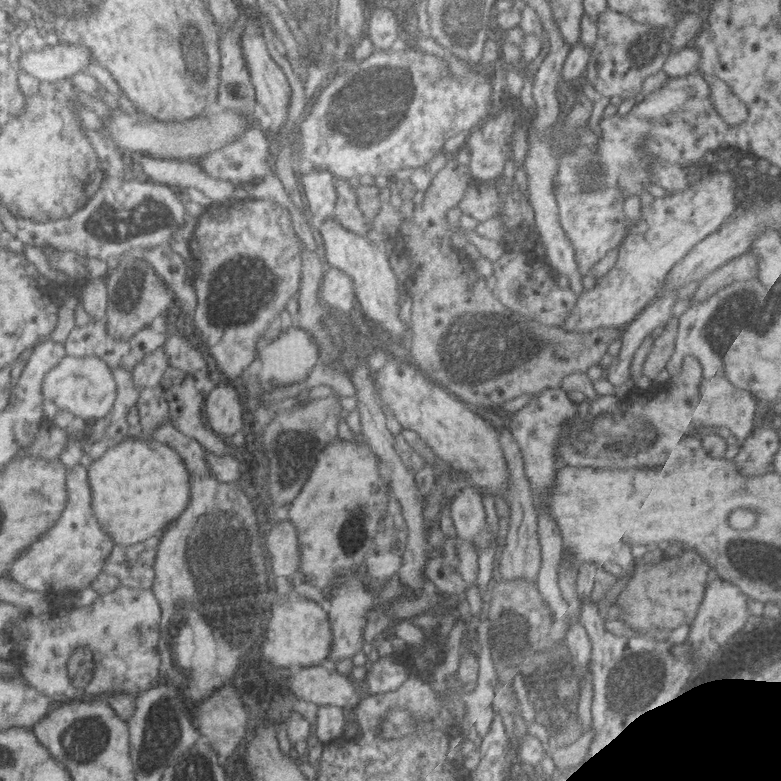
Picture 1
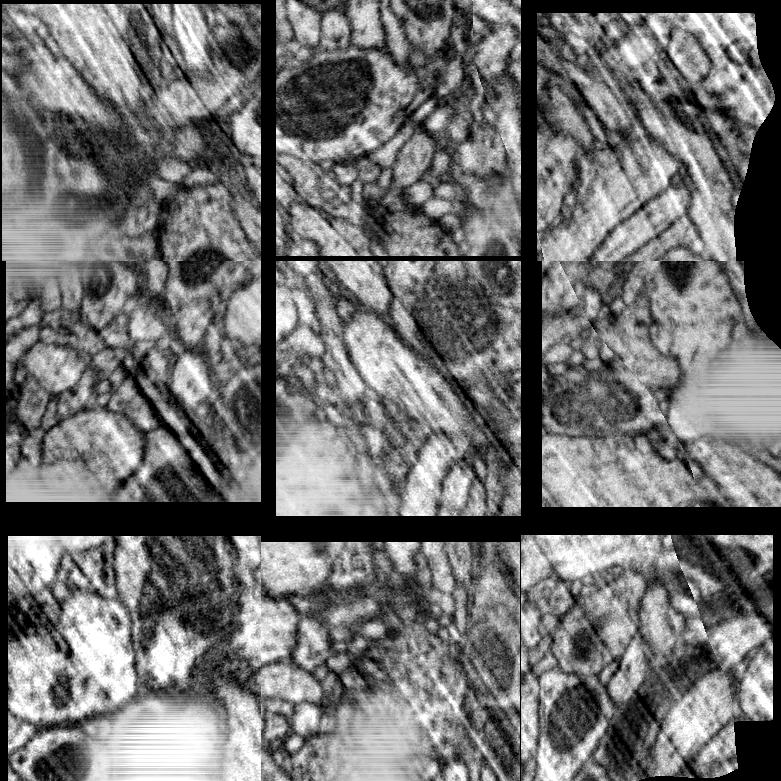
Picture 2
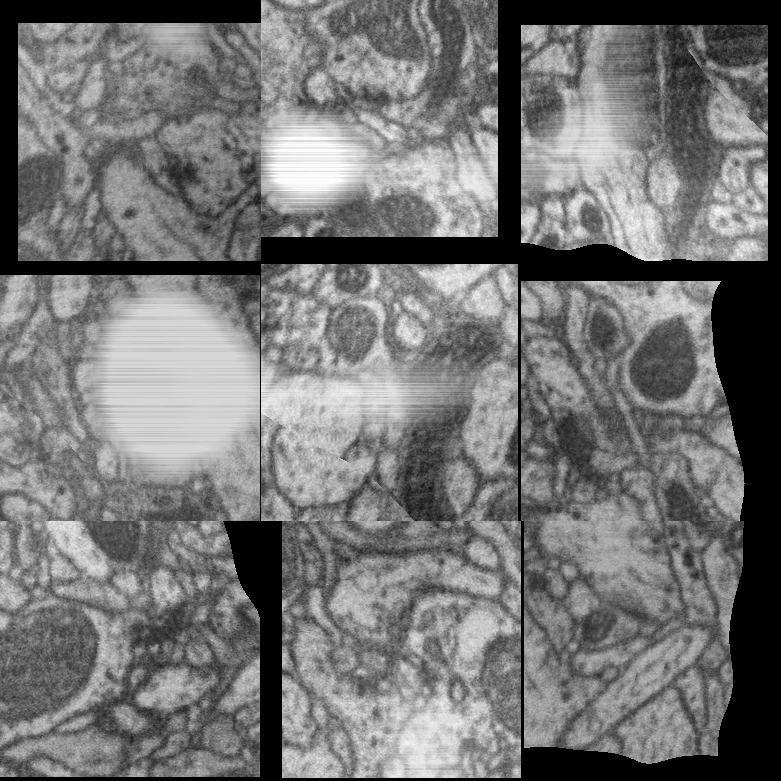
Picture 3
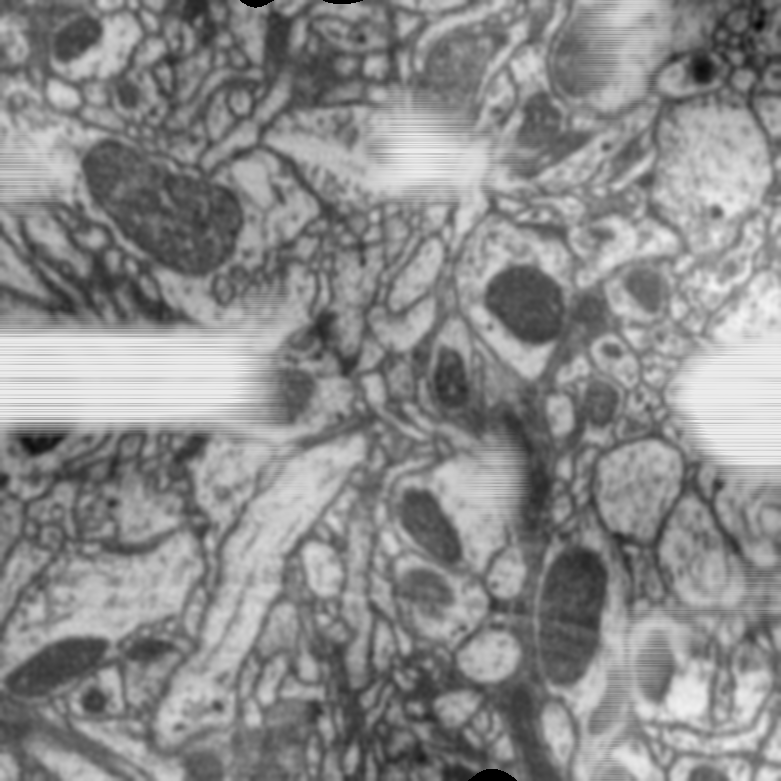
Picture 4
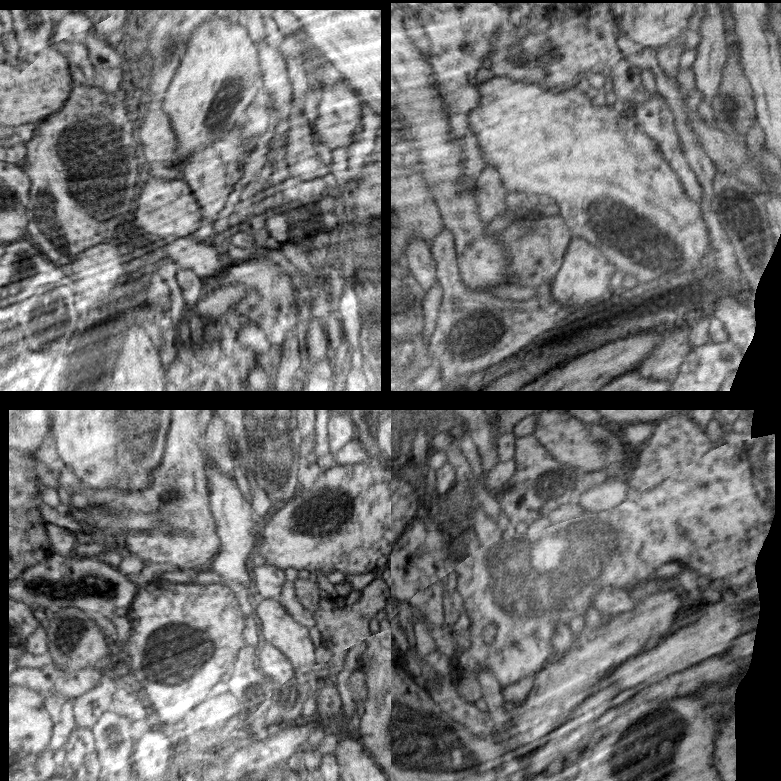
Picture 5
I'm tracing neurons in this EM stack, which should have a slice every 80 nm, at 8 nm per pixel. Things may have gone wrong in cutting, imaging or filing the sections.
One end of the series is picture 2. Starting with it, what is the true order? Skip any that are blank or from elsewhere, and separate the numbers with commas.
2, 1, 5, 4, 3

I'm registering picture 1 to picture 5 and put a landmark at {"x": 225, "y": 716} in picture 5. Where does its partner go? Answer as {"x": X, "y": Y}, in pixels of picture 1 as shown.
{"x": 295, "y": 357}

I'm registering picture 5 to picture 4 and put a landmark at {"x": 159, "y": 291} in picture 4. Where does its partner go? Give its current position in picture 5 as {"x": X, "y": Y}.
{"x": 548, "y": 653}

